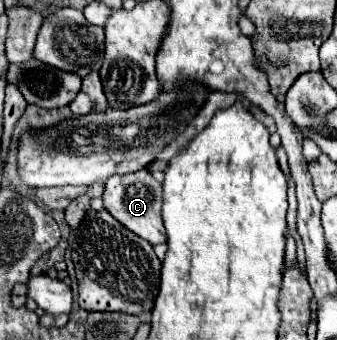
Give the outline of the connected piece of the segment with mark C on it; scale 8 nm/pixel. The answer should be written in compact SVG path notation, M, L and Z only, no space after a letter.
M138 170L134 174L108 178L106 190L104 190L104 208L114 218L118 218L122 226L126 226L130 232L138 234L140 238L148 240L150 244L166 242L166 230L164 230L162 216L160 216L162 184L156 182L148 170Z

